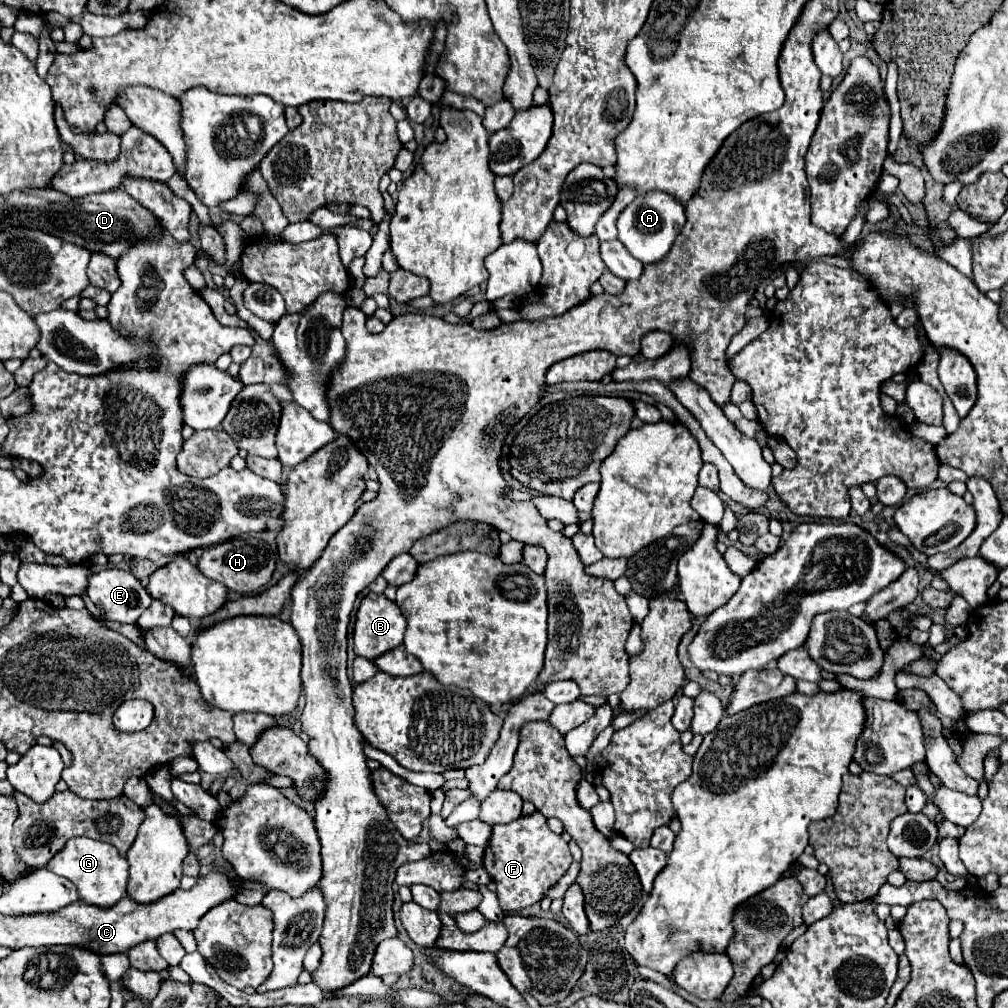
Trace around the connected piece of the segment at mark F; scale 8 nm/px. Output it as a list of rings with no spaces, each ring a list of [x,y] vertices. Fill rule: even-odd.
[[[538,812],[532,816],[520,816],[510,824],[494,826],[484,854],[484,868],[496,882],[500,908],[506,912],[516,912],[540,902],[544,892],[558,882],[570,864],[572,856],[568,844],[548,828],[546,818]]]

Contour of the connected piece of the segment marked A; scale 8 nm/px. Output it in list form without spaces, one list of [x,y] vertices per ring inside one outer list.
[[[650,190],[644,196],[636,198],[632,204],[628,204],[620,216],[618,216],[618,240],[628,248],[628,252],[638,258],[642,264],[652,264],[662,260],[668,250],[672,248],[676,236],[680,234],[682,226],[686,222],[684,206],[678,202],[678,198],[660,192],[660,190]]]

